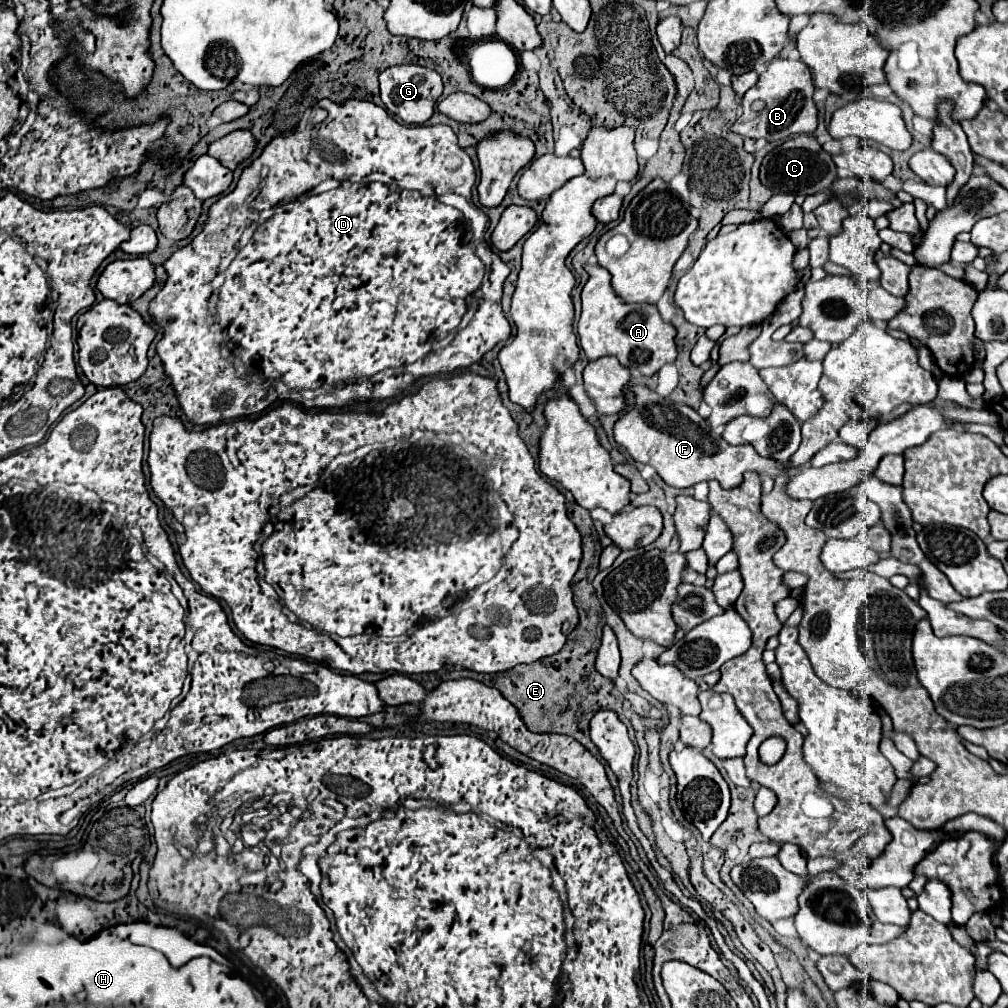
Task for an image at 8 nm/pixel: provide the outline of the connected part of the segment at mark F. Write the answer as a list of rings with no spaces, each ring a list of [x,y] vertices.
[[[634,385],[634,409],[622,413],[614,425],[614,439],[622,445],[630,457],[638,463],[652,465],[658,475],[672,487],[692,487],[700,481],[716,479],[724,489],[738,487],[746,471],[770,473],[772,477],[782,475],[784,465],[774,459],[760,457],[754,447],[730,445],[720,435],[710,431],[710,425],[698,415],[698,411],[688,405],[672,403],[660,397],[646,385]]]

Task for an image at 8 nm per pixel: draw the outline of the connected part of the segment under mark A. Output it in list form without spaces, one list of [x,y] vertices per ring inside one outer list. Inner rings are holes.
[[[584,265],[590,275],[588,283],[582,289],[582,315],[578,323],[578,339],[582,351],[590,361],[616,355],[620,363],[628,369],[638,369],[642,375],[654,375],[666,363],[674,363],[676,359],[676,329],[672,323],[666,323],[656,305],[652,303],[624,303],[622,297],[616,295],[610,273],[600,265]]]

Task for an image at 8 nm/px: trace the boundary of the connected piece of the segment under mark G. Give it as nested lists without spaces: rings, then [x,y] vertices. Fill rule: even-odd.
[[[396,65],[380,73],[380,99],[384,107],[408,125],[426,123],[434,115],[434,109],[438,99],[442,97],[442,91],[444,91],[444,85],[440,75],[420,65]]]

